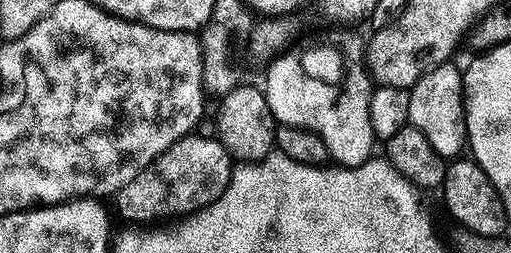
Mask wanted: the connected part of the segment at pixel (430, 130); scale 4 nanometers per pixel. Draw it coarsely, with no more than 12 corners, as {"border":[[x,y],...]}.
{"border":[[429,69],[408,99],[409,124],[443,159],[467,148],[462,69]]}

